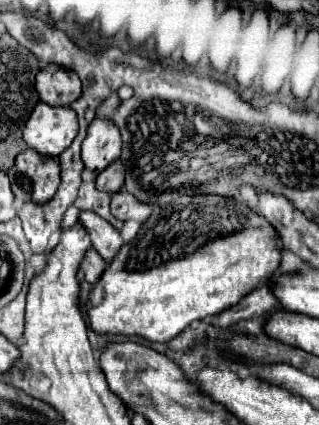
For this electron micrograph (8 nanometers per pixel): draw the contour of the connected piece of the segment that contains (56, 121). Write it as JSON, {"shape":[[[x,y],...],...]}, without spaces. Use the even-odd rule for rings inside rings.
{"shape":[[[38,102],[30,118],[22,126],[24,142],[40,154],[56,158],[78,134],[78,120],[70,106],[50,106]]]}

